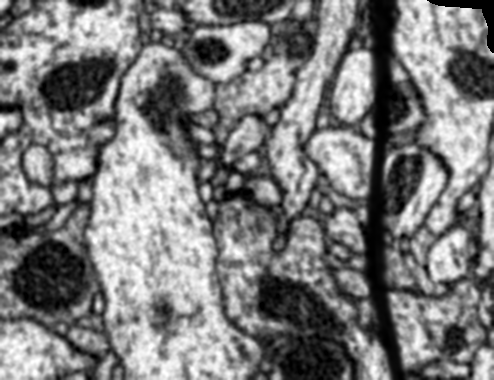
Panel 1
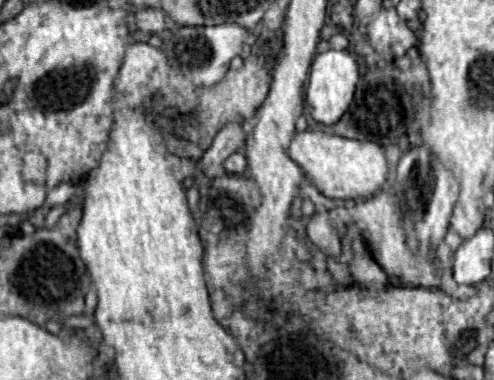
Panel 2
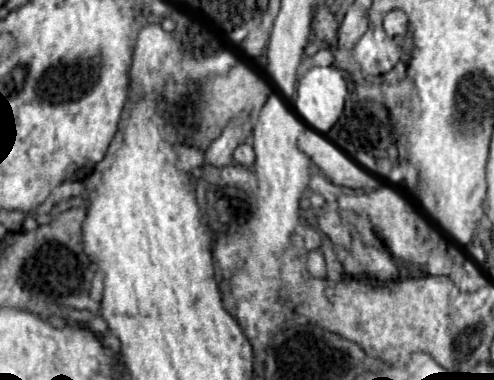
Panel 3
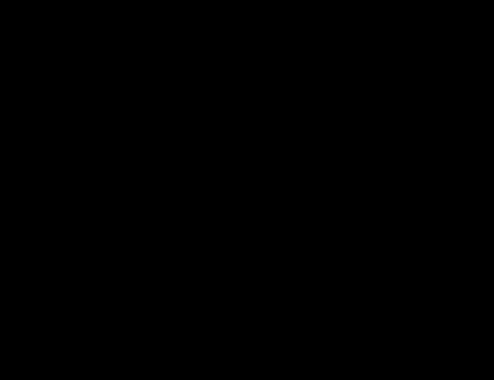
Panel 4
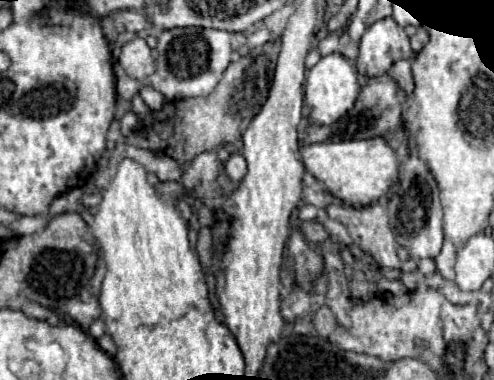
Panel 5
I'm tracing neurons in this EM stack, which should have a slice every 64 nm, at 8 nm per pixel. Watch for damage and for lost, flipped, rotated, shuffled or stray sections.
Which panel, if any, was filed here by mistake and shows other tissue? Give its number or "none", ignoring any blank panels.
none

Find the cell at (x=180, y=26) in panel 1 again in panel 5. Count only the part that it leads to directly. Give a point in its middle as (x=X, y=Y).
(x=126, y=21)

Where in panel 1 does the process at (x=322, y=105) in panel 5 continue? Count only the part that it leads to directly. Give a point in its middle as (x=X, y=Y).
(x=361, y=74)

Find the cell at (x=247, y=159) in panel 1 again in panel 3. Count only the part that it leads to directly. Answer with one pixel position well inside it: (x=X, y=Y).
(x=245, y=155)

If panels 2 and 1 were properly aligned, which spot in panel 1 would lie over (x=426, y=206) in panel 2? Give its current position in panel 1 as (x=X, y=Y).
(x=402, y=206)

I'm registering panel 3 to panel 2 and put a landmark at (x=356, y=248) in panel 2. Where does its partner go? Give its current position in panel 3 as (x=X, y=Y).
(x=367, y=235)

